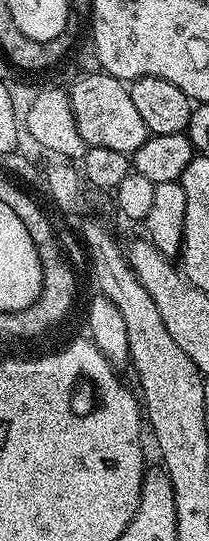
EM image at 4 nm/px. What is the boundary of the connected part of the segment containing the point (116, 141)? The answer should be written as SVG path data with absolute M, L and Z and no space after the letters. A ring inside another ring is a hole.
M93 73L87 77L79 76L78 82L68 89L72 115L75 117L76 130L87 146L109 147L112 151L132 155L146 142L148 130L144 119L136 112L136 106L132 103L132 95L129 88L123 82L116 80L108 73Z

